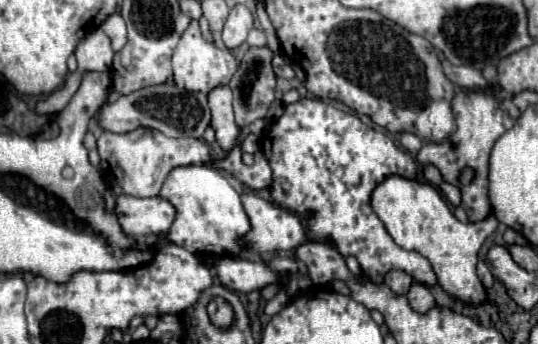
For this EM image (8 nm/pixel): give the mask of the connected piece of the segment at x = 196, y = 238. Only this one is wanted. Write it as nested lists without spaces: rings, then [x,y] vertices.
[[[178,165],[168,173],[160,189],[160,197],[166,199],[176,209],[174,223],[164,235],[166,241],[180,245],[186,251],[192,251],[194,255],[226,255],[228,257],[228,255],[238,255],[242,251],[240,237],[250,229],[250,223],[240,203],[240,193],[234,191],[234,187],[228,183],[228,179],[218,169],[210,165]]]

